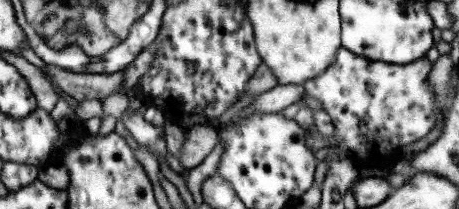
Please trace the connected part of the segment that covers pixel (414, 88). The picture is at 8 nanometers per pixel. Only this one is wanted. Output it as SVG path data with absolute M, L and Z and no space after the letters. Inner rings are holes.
M339 47L331 65L315 78L306 79L302 86L304 95L319 100L322 109L331 118L336 141L334 147L339 149L340 155L350 159L358 171L385 169L387 173L397 161L402 159L401 147L421 139L434 126L438 107L434 89L428 80L431 65L432 63L429 63L425 57L419 57L417 61L405 63L405 65L371 61Z

